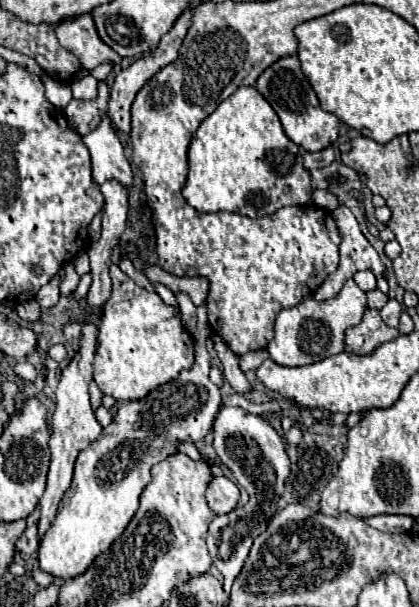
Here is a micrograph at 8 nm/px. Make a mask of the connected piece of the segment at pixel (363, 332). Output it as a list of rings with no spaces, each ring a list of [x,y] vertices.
[[[367,308],[361,322],[353,328],[345,330],[345,352],[347,354],[361,354],[369,356],[379,348],[383,342],[395,340],[399,336],[399,330],[389,328],[381,316],[379,310]]]

